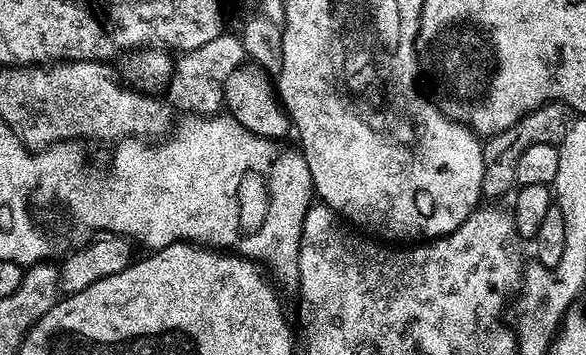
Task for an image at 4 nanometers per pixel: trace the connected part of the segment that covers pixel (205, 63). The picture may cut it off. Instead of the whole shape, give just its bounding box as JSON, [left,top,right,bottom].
[165,31,246,117]

